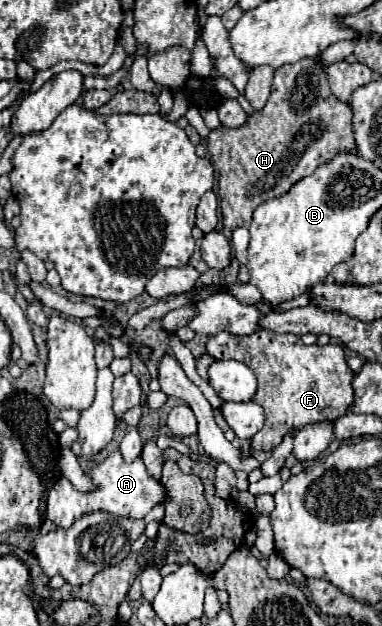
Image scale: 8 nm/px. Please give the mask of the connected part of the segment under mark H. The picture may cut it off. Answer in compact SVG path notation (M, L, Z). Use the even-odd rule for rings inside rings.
M305 58L295 64L285 64L277 68L271 86L271 96L261 110L247 116L247 122L239 128L217 128L207 136L207 150L213 166L219 174L219 206L223 216L223 226L235 230L239 226L249 226L253 210L275 196L285 194L297 180L313 174L313 170L339 152L355 152L355 138L351 126L353 112L349 104L339 102L329 90L327 74L315 58Z

